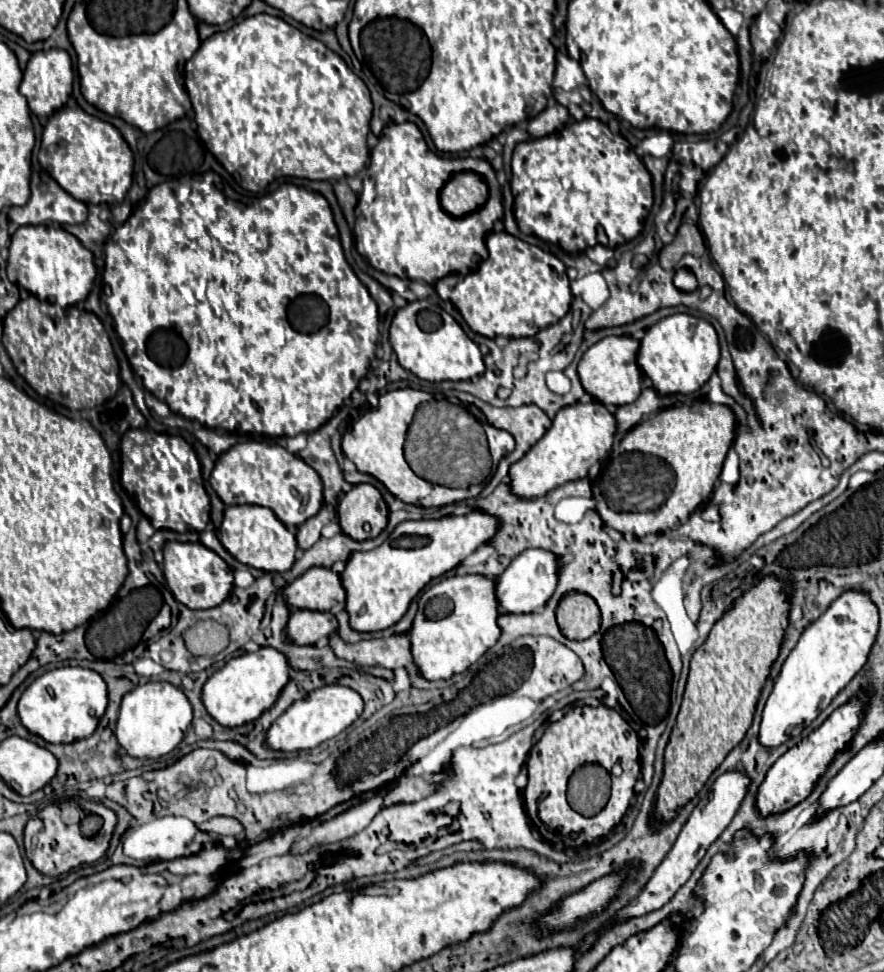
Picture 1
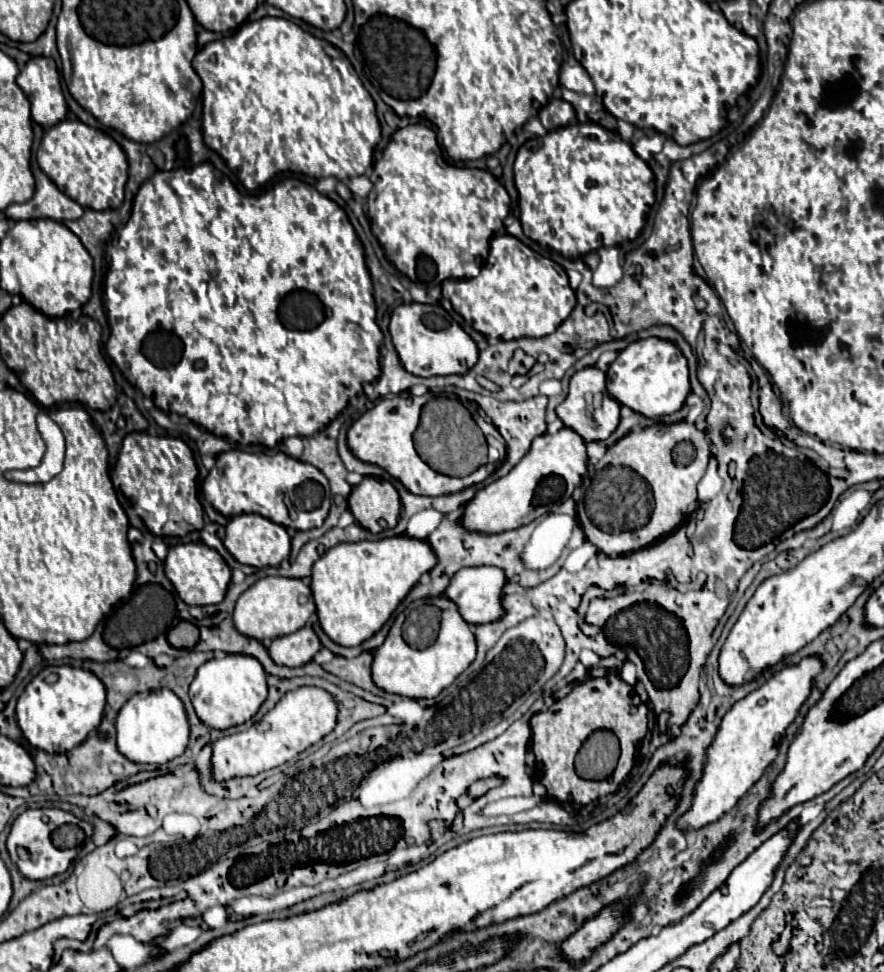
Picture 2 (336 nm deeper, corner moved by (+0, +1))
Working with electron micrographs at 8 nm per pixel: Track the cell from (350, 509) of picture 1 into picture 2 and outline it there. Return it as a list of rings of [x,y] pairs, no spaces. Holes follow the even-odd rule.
[[[371,475],[363,477],[363,481],[353,487],[347,501],[357,523],[371,533],[381,531],[379,519],[385,519],[387,527],[391,529],[397,525],[401,511],[399,493],[385,479],[377,479]]]

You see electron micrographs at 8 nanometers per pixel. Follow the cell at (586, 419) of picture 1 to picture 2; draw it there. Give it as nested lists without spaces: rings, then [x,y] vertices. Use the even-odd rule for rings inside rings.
[[[561,429],[555,435],[539,435],[533,439],[531,449],[525,453],[525,457],[505,477],[483,487],[471,501],[465,503],[459,521],[465,529],[487,535],[523,527],[541,515],[555,511],[563,501],[567,501],[573,489],[581,483],[585,471],[585,441],[575,431]]]

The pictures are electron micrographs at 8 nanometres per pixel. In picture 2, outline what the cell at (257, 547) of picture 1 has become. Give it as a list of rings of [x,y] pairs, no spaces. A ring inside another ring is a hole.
[[[243,513],[243,515],[237,515],[229,521],[225,547],[243,565],[277,567],[283,559],[289,557],[291,541],[289,541],[289,535],[287,535],[285,527],[281,527],[281,525],[277,525],[277,523],[273,523],[265,517],[259,517],[255,513]]]

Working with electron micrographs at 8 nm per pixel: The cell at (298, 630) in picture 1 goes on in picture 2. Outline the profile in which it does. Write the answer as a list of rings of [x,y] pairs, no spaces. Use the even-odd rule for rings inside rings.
[[[303,627],[291,635],[283,635],[273,639],[269,645],[269,655],[277,665],[299,667],[313,659],[313,655],[321,649],[321,643],[311,627]]]

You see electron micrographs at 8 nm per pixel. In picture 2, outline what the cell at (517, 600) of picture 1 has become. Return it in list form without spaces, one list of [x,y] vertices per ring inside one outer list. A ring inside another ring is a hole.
[[[485,565],[483,567],[467,567],[467,569],[459,569],[459,573],[455,573],[455,577],[451,577],[451,585],[447,585],[443,595],[447,599],[455,601],[461,617],[469,625],[483,625],[483,623],[497,621],[505,613],[503,607],[499,605],[503,585],[505,585],[505,575],[501,569],[485,567]]]

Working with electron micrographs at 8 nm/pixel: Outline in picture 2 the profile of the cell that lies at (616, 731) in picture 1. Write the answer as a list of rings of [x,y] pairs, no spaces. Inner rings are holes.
[[[605,675],[605,677],[591,677],[573,687],[569,695],[557,699],[547,711],[533,715],[531,729],[533,729],[533,753],[537,763],[541,765],[541,783],[547,789],[547,795],[557,801],[569,801],[577,805],[587,805],[589,801],[613,793],[631,773],[637,757],[637,749],[645,735],[649,733],[649,709],[643,705],[635,689],[625,683],[619,675]],[[629,705],[637,705],[637,713],[629,713]],[[595,729],[609,729],[621,741],[621,761],[611,777],[603,781],[589,781],[581,779],[575,773],[575,755],[583,741]]]

